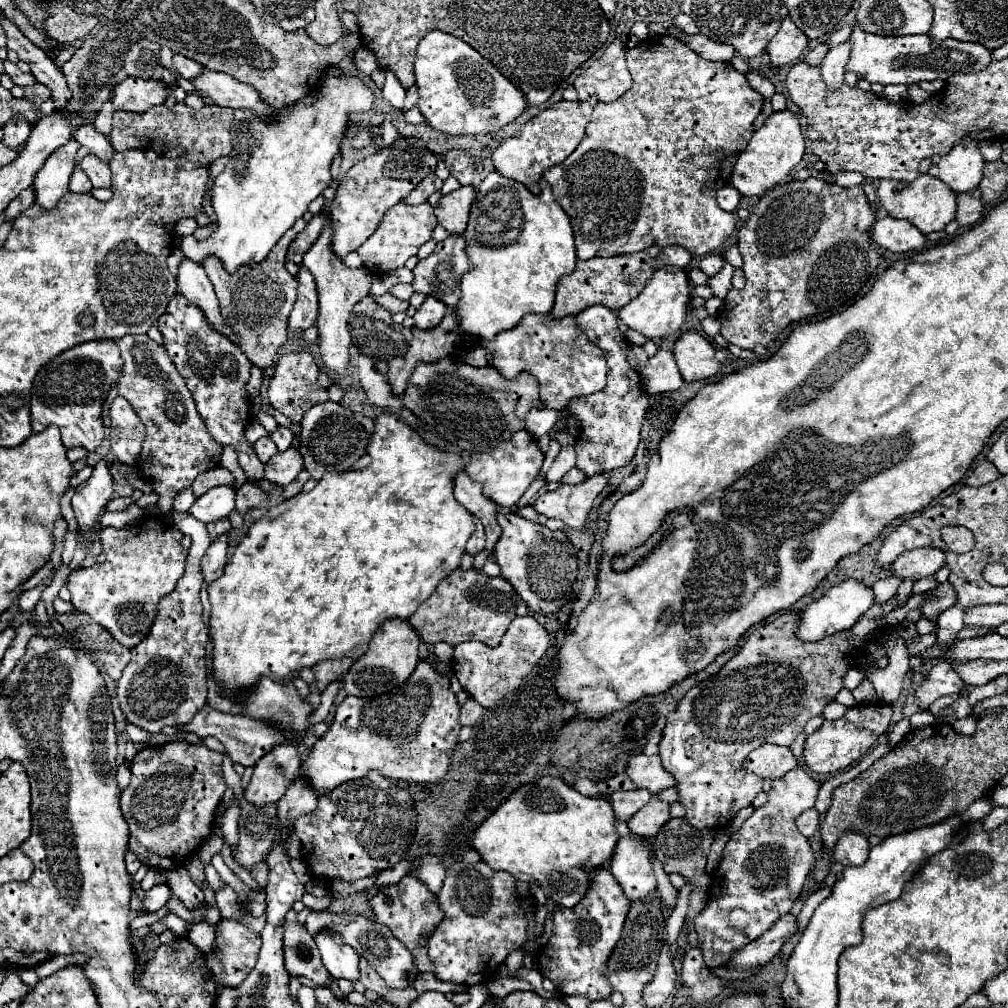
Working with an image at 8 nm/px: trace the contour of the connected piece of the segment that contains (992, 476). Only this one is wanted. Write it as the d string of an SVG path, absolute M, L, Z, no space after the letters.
M981 460L977 464L977 468L973 470L973 474L967 478L967 486L983 486L983 484L989 484L993 480L997 480L1001 474L999 470L989 462L989 460Z

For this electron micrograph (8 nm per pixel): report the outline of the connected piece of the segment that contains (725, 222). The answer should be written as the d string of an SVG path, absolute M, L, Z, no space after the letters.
M669 34L663 36L651 36L643 42L639 42L635 48L627 50L627 68L633 76L633 86L617 100L613 100L611 104L603 104L597 102L591 122L585 130L585 138L581 140L581 144L575 148L575 152L565 158L565 162L545 170L543 178L551 184L555 200L561 204L561 208L565 210L565 214L571 218L571 226L573 226L573 234L575 234L575 246L577 246L577 256L581 260L589 260L593 256L619 256L619 254L629 254L629 252L639 252L645 250L649 246L683 246L685 250L689 250L693 256L705 256L709 252L715 252L723 246L723 242L733 234L735 230L735 214L733 212L725 212L719 208L715 194L719 188L723 188L727 184L727 174L731 174L735 158L739 156L739 152L745 148L745 144L749 142L749 136L753 134L753 122L761 112L763 106L763 96L757 90L751 90L745 74L737 72L729 62L709 62L705 58L701 58L697 52L693 52L685 42L681 42L679 38L673 38Z

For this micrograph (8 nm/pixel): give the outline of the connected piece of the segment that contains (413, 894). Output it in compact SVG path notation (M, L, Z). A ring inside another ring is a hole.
M403 876L395 886L383 886L381 890L377 890L377 894L373 894L369 898L369 906L371 906L373 914L375 914L375 920L385 924L389 930L393 930L395 938L401 940L411 950L411 954L417 958L419 972L425 972L425 970L433 972L435 970L431 966L427 950L423 946L419 946L419 938L423 934L429 936L443 918L443 912L441 912L439 904L433 902L433 900L435 900L435 896L415 876Z

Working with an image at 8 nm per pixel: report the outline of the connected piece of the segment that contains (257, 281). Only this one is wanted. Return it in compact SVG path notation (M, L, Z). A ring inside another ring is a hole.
M299 218L299 222L295 222L293 228L281 236L281 240L273 246L273 250L265 260L243 264L233 274L223 268L223 262L217 256L207 256L203 260L205 272L215 288L225 324L239 338L237 344L251 360L251 364L259 368L271 368L277 360L279 348L287 342L287 320L297 300L299 280L297 276L289 274L289 270L285 268L285 258L287 258L289 244L305 228L305 224L307 222Z

